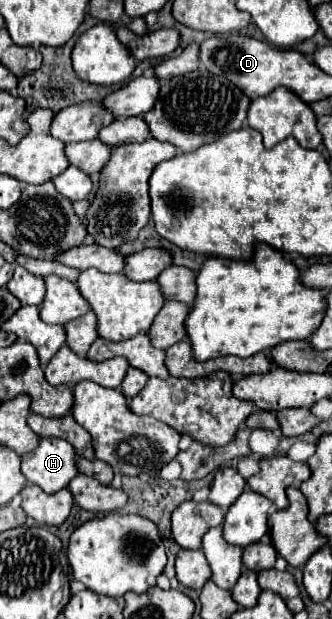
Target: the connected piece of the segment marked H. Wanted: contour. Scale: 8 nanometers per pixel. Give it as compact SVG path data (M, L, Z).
M61 438L39 440L39 446L31 454L21 456L21 472L29 484L39 486L47 494L55 494L57 490L67 488L67 484L79 474L79 470L75 466L75 452Z

